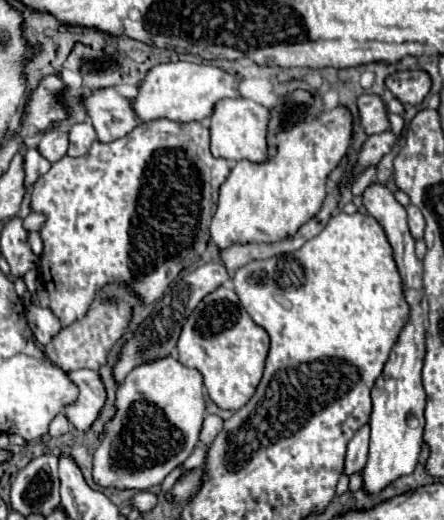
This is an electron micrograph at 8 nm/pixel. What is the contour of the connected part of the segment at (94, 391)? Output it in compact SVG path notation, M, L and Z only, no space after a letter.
M75 370L69 372L69 376L73 376L73 382L79 386L79 400L77 404L71 404L65 410L65 416L77 430L85 432L91 428L91 424L97 420L105 406L107 400L105 384L99 372L93 370Z

